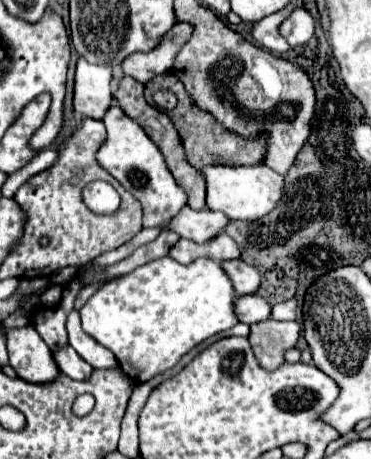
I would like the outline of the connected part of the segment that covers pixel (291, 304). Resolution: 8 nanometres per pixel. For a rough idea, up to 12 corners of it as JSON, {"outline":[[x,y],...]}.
{"outline":[[295,299],[277,303],[271,319],[291,321],[295,319]]}

